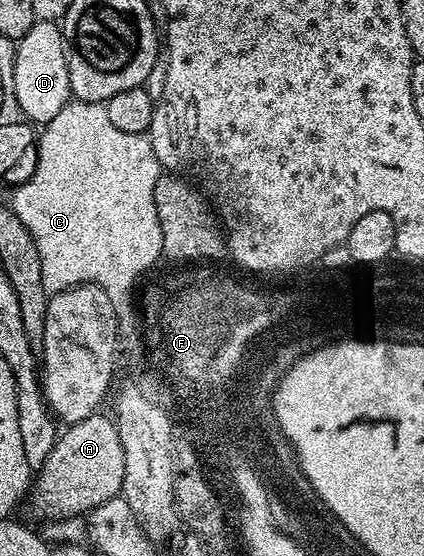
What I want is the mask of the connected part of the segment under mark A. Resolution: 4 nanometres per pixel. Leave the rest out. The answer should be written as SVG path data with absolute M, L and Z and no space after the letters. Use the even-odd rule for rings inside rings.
M103 415L90 416L58 433L53 450L49 450L49 458L45 458L29 489L31 508L37 515L47 516L43 518L48 521L79 518L102 509L122 493L125 450L114 419Z

